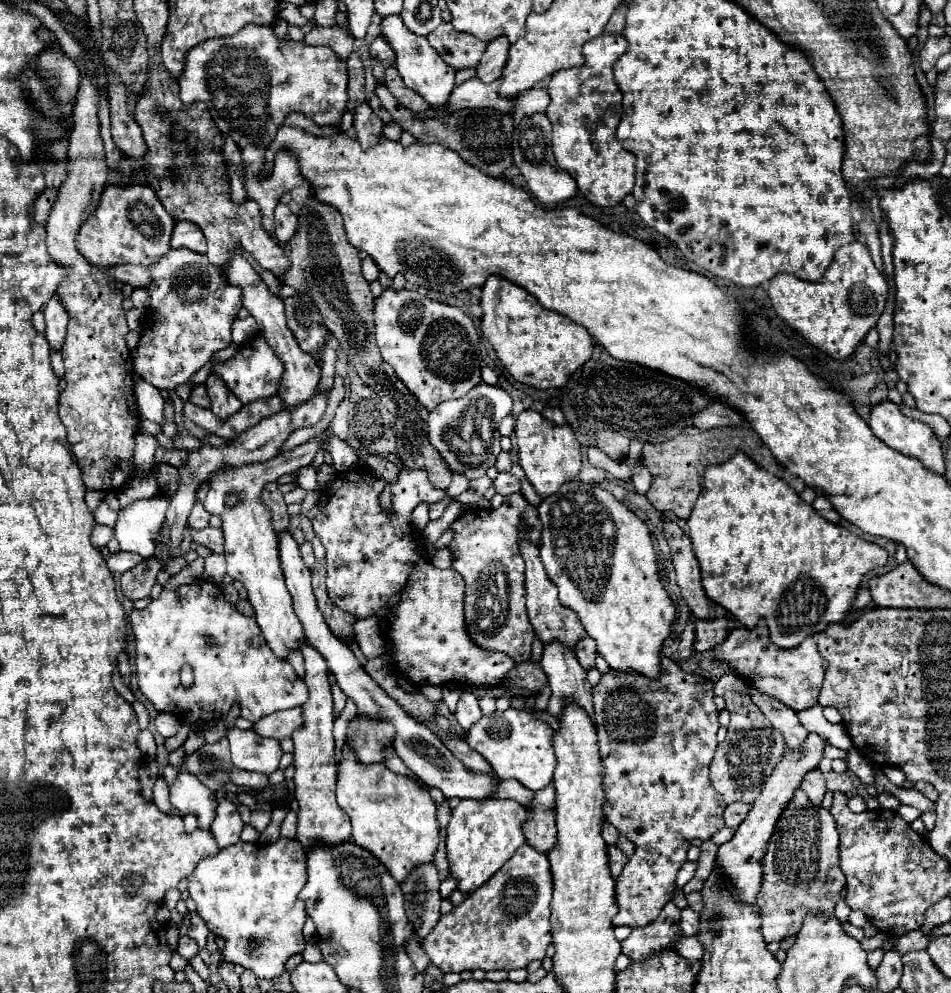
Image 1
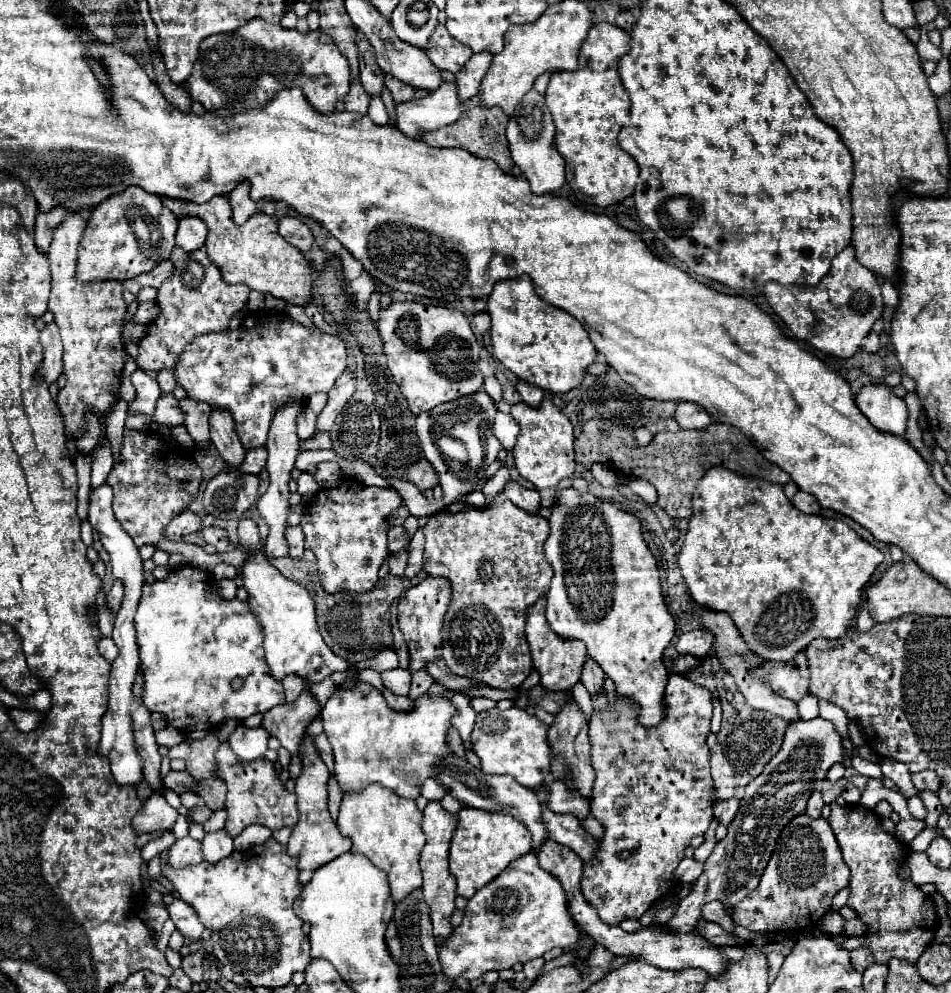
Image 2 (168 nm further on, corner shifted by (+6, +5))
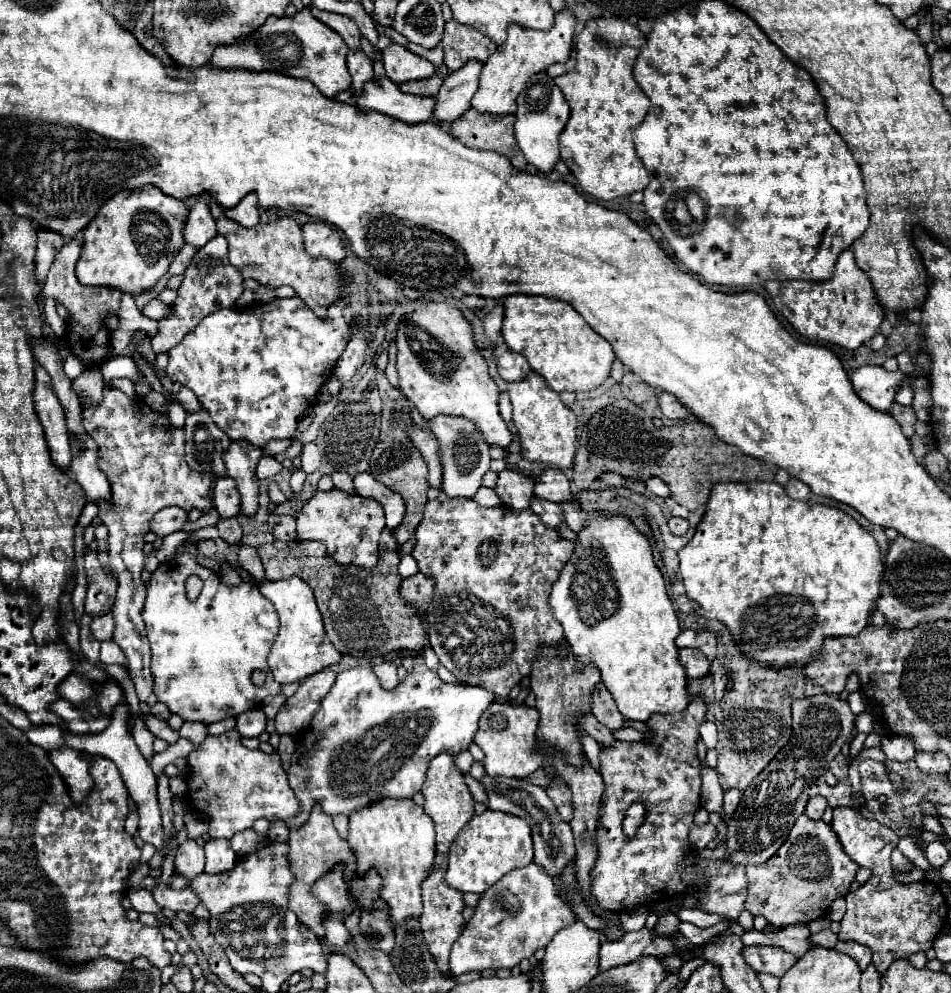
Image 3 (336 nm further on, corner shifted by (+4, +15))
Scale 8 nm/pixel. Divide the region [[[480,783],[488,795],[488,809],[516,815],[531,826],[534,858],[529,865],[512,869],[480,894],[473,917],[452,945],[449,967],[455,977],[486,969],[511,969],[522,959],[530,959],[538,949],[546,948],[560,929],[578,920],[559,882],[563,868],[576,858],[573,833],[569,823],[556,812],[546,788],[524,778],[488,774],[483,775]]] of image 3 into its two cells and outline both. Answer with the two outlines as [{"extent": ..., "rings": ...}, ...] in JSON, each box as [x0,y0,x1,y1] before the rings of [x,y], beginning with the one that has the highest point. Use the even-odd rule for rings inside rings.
[{"extent":[480,775,576,900],"rings":[[[483,775],[480,783],[483,784],[488,795],[488,809],[503,811],[510,815],[516,815],[527,821],[531,826],[534,858],[536,864],[541,866],[544,872],[549,873],[555,880],[555,887],[559,896],[566,900],[566,893],[562,890],[559,875],[576,858],[576,850],[571,826],[561,819],[556,812],[555,805],[547,796],[546,788],[524,781],[524,778]]]},{"extent":[450,861,578,977],"rings":[[[535,861],[506,873],[480,894],[474,908],[473,917],[463,926],[450,952],[450,974],[455,977],[486,969],[511,969],[522,959],[530,959],[538,949],[546,948],[560,929],[578,920],[568,902],[559,896],[553,876]]]}]

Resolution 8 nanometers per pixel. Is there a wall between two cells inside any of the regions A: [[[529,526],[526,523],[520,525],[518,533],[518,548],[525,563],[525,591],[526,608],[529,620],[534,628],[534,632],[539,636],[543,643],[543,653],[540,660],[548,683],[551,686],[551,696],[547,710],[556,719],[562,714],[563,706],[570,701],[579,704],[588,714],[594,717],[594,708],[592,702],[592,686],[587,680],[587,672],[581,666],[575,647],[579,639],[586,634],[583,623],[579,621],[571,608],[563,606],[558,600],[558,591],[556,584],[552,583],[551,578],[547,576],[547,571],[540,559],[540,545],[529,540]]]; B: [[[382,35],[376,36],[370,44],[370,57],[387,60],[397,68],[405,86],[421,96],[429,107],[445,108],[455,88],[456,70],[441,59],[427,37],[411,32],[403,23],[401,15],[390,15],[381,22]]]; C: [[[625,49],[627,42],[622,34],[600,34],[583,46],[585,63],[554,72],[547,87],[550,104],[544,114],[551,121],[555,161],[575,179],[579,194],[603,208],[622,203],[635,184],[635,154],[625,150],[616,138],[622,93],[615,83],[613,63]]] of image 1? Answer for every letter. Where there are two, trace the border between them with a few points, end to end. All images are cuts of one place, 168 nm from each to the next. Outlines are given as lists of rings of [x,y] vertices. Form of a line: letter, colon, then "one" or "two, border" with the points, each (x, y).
A: two, border (544, 644), (548, 640), (558, 639), (574, 649)
B: two, border (382, 34), (393, 48), (395, 63)
C: one

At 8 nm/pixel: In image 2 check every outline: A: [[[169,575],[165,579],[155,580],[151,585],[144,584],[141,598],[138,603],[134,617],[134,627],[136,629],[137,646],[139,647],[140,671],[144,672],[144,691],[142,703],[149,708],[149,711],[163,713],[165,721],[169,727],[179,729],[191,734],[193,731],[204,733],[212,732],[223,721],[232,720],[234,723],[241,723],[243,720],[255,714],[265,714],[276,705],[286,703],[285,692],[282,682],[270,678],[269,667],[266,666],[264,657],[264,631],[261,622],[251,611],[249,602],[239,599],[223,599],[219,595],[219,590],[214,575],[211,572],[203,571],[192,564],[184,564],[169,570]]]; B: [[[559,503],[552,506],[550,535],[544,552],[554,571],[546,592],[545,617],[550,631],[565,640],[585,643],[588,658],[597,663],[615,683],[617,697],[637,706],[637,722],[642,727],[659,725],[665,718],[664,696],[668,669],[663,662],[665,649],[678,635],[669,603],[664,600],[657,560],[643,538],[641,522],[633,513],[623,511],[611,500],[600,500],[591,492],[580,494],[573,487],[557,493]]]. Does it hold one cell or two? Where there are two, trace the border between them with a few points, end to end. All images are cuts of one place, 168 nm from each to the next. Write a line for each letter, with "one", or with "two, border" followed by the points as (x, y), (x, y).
A: one
B: one

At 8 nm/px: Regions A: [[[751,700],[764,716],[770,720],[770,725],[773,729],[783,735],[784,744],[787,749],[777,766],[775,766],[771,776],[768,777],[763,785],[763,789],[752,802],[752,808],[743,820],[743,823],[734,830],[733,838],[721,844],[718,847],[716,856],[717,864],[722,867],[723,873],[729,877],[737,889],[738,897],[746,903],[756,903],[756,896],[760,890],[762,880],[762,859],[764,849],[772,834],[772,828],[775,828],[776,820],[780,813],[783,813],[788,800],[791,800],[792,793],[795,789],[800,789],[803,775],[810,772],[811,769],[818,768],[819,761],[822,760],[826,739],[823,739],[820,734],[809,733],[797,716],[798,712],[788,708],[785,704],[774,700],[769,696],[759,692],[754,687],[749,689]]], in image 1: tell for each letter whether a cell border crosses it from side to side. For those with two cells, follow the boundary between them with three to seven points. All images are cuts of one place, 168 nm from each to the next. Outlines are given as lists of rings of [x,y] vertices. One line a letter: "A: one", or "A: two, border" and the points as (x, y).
A: two, border (810, 733), (806, 736), (799, 749), (787, 751)

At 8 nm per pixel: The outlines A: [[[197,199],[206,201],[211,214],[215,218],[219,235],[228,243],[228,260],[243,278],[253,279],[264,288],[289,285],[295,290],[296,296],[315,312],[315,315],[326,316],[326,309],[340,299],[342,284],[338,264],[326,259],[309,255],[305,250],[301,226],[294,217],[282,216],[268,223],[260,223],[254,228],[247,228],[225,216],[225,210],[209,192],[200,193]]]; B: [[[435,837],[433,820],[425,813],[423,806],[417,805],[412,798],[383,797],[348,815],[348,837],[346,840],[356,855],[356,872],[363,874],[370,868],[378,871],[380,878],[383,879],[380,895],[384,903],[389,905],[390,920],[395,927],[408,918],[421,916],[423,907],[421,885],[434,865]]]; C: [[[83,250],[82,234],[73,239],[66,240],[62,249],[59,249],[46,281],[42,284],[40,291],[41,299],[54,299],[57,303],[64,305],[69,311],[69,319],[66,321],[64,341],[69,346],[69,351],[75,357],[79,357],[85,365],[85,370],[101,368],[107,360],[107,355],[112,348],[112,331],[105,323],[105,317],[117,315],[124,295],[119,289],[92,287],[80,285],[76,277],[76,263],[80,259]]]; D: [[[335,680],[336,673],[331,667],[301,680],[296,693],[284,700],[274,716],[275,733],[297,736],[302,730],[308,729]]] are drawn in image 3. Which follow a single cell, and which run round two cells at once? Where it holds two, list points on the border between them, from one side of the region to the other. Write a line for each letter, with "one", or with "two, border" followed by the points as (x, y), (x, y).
A: one
B: one
C: one
D: one

